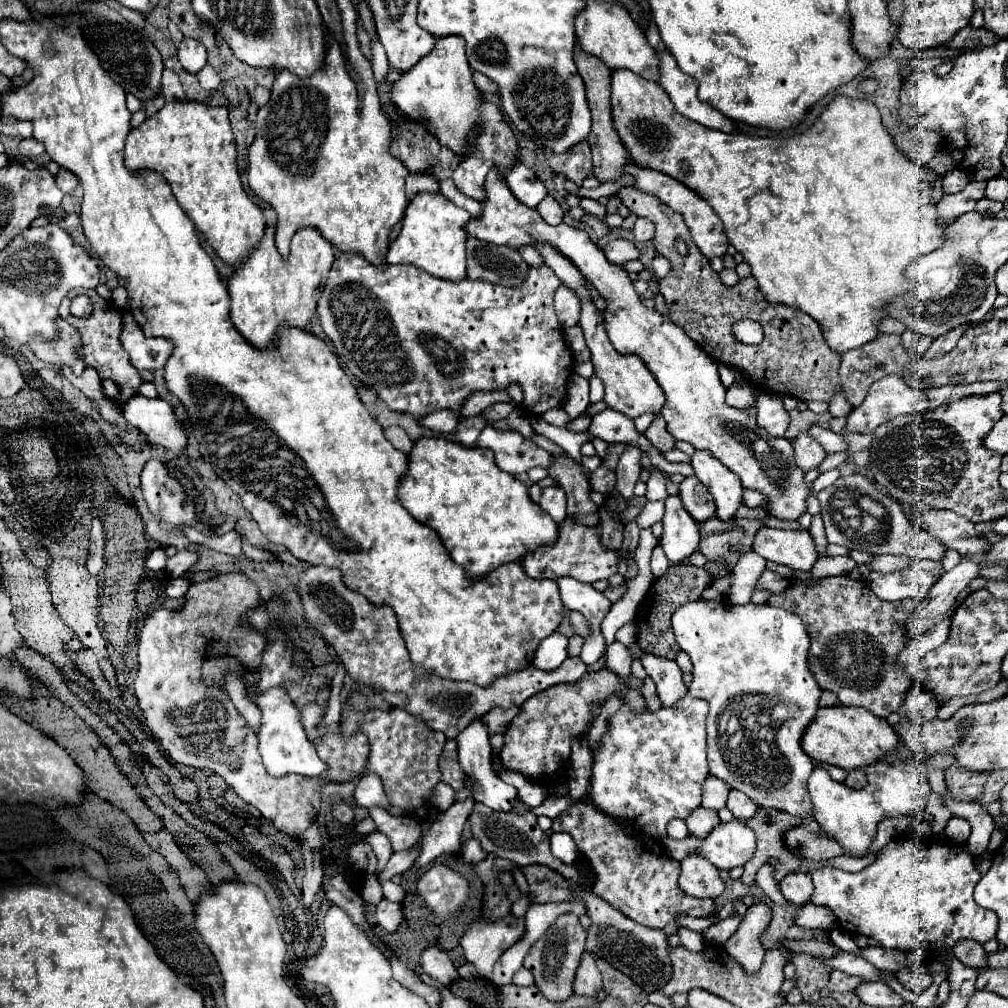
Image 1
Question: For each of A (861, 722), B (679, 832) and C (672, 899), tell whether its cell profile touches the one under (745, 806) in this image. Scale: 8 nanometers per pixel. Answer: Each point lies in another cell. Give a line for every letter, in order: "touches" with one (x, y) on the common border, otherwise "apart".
A: apart
B: apart
C: apart

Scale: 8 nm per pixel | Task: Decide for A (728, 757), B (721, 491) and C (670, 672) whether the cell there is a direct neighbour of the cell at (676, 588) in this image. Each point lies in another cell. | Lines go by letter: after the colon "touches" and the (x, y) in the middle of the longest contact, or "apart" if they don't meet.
A: touches (671, 622)
B: apart
C: touches (658, 656)

